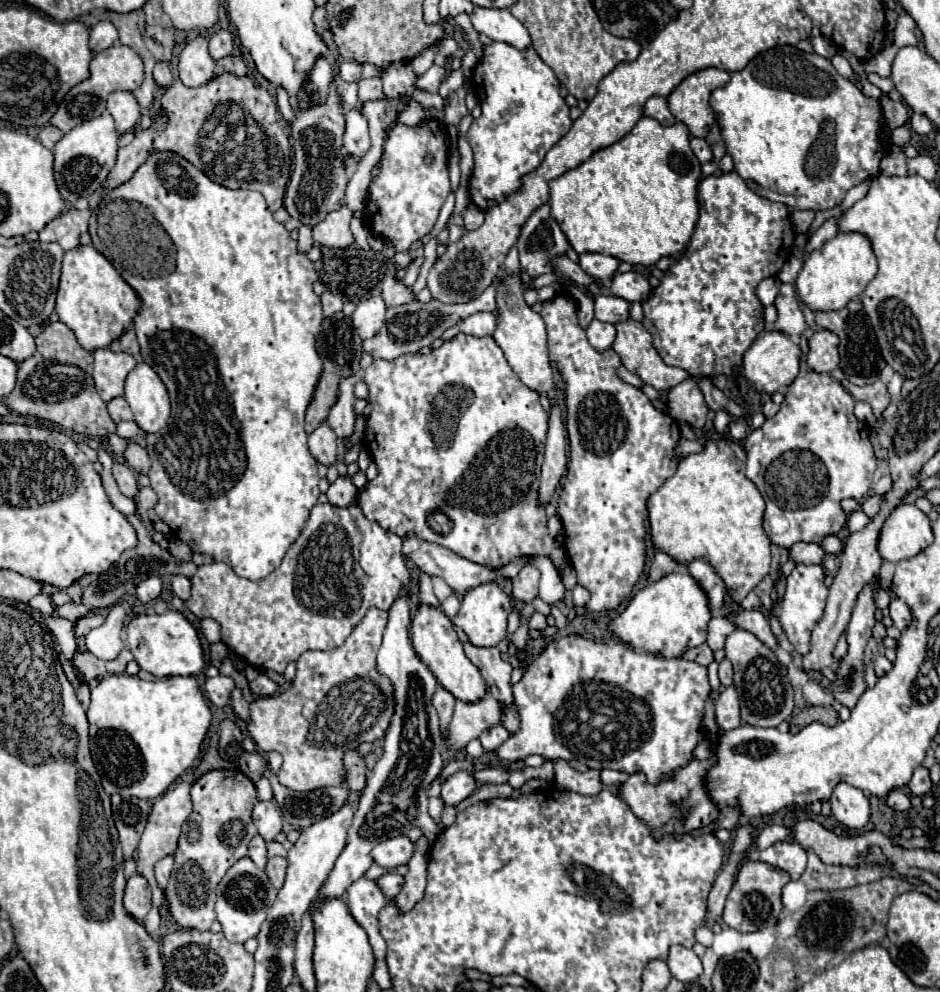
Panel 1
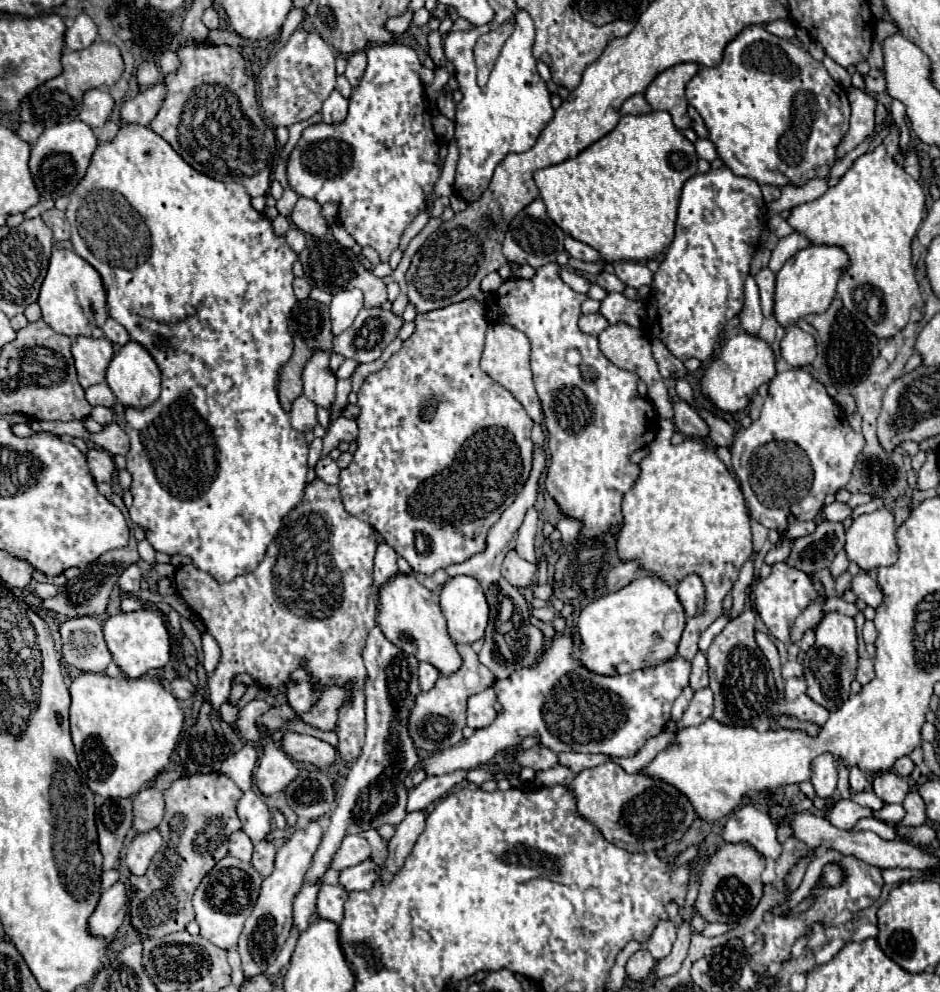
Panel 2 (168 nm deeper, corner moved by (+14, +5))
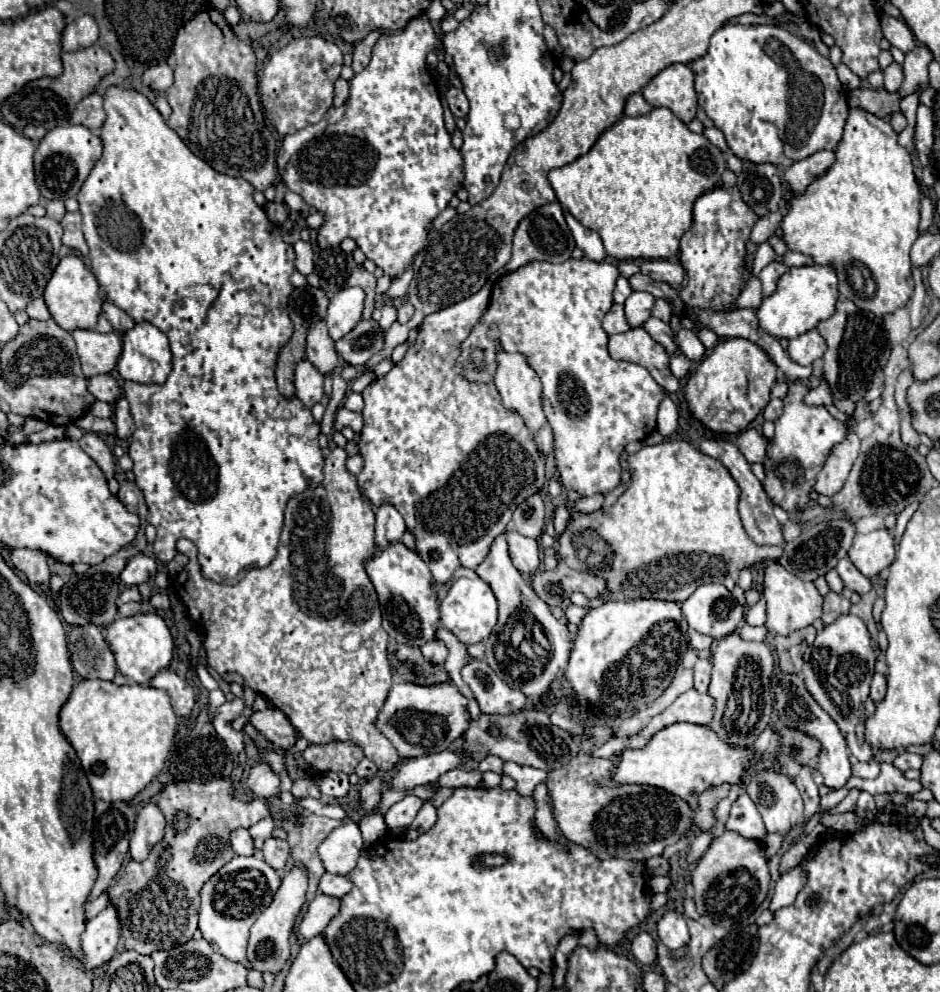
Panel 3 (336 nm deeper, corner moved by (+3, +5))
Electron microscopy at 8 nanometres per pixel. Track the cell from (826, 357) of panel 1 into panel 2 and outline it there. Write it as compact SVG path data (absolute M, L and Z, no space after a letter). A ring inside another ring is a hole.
M797 325L791 327L781 339L781 357L791 367L811 365L815 359L815 339Z

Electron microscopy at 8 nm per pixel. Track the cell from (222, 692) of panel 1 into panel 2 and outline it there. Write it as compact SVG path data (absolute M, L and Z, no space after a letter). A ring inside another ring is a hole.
M161 679L159 681L169 693L173 693L173 697L177 697L177 701L183 701L183 699L189 699L193 693L195 693L195 689L193 689L193 685L187 681L187 679L171 679L171 681L167 681L167 679Z

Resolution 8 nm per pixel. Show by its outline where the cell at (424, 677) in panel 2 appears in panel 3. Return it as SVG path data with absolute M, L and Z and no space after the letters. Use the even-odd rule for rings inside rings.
M428 643L424 645L422 649L422 657L430 663L430 665L436 665L436 667L442 667L446 657L448 657L448 649L442 645L442 643Z

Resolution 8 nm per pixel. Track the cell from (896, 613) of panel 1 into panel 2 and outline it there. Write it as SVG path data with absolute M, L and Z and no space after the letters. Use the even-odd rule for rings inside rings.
M857 573L857 575L853 575L853 579L851 579L851 591L859 599L863 599L867 605L871 605L871 607L879 607L881 601L883 601L883 593L877 587L877 583L869 577L869 573Z

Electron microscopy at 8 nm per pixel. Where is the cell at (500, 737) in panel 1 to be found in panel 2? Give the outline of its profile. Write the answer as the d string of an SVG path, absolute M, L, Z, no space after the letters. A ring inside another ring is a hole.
M487 687L485 691L469 697L469 701L467 701L467 725L473 729L481 729L481 727L491 725L497 717L495 707L493 707L495 701L497 701L497 695L495 695L493 687Z

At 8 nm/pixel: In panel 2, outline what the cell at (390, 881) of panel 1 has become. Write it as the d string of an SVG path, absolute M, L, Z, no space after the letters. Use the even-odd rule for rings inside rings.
M363 861L361 865L343 869L339 873L339 887L343 887L345 891L363 891L363 889L371 889L375 881L379 881L381 877L381 869L371 861Z

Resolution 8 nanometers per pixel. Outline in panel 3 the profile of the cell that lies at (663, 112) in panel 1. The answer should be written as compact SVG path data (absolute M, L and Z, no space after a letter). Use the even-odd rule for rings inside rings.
M634 93L634 95L630 95L628 97L628 101L626 101L626 115L630 115L630 117L638 117L638 115L646 115L646 113L650 113L652 111L652 107L650 107L650 103L642 97L642 93Z

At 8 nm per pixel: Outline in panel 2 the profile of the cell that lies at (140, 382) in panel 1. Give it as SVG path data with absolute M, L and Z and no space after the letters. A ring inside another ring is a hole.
M127 341L125 345L121 345L121 349L111 359L111 363L107 367L105 381L121 405L147 407L159 397L161 371L157 369L157 363L153 361L153 357L149 357L149 351L143 345L137 345L137 341Z

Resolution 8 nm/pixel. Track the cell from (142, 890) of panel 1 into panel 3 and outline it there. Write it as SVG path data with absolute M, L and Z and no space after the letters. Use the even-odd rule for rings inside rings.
M108 905L94 919L88 921L82 933L82 963L88 969L108 963L120 943L120 917L118 907Z

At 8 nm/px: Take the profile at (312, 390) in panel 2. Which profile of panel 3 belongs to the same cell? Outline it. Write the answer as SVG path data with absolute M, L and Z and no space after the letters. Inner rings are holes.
M316 323L312 329L308 329L306 339L306 359L322 373L332 375L338 367L338 353L334 349L334 339L328 335L326 323Z

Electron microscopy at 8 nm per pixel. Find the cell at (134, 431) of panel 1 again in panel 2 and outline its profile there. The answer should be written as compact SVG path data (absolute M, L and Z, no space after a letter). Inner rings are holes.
M93 407L91 417L93 417L97 423L101 423L101 425L107 425L107 423L113 421L113 413L111 413L111 409L107 409L107 407Z

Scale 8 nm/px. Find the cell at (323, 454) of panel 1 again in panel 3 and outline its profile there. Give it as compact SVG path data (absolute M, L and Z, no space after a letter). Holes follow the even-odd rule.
M306 359L296 365L296 375L294 375L296 397L302 401L302 405L306 409L312 409L316 403L322 401L322 397L324 397L322 381L324 381L324 377Z

